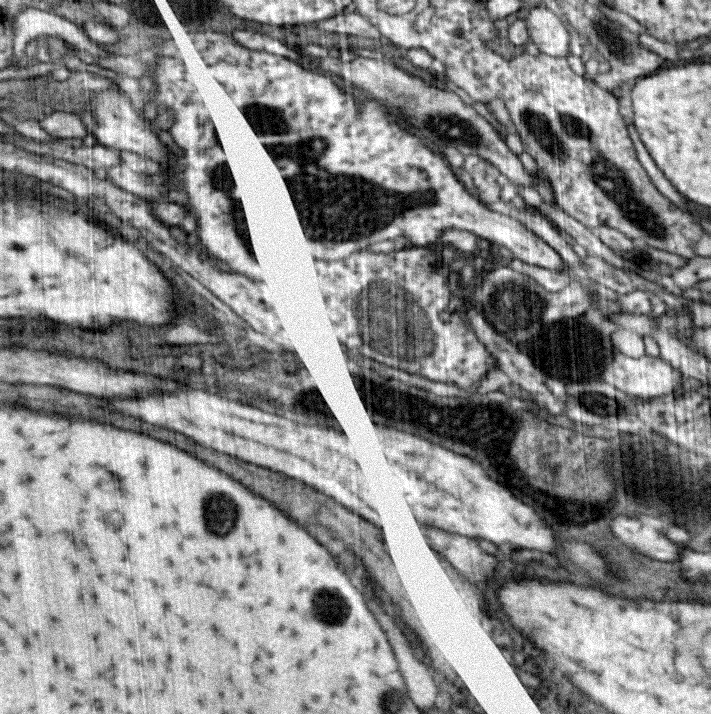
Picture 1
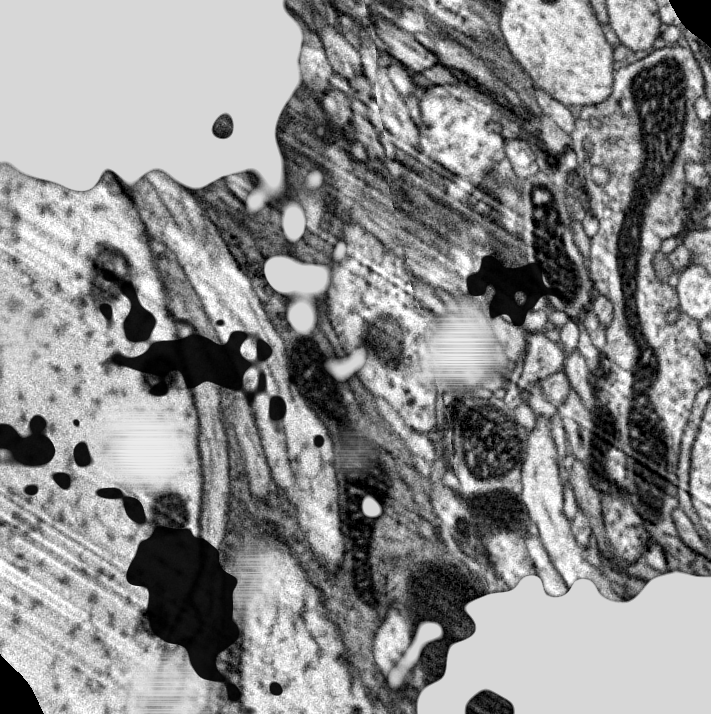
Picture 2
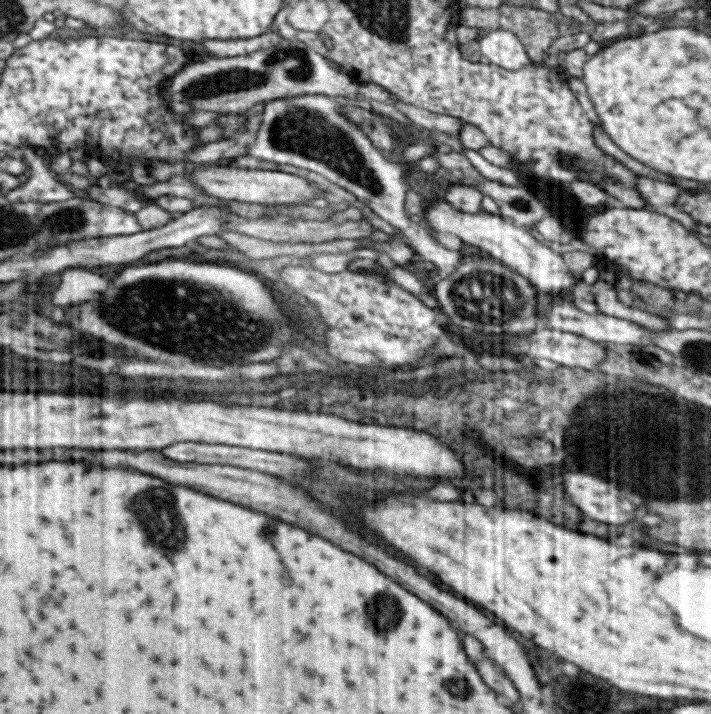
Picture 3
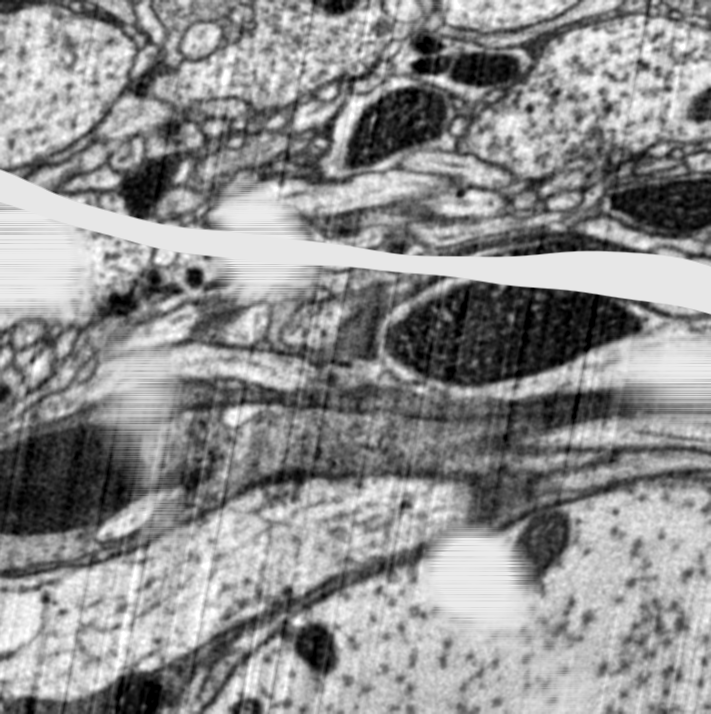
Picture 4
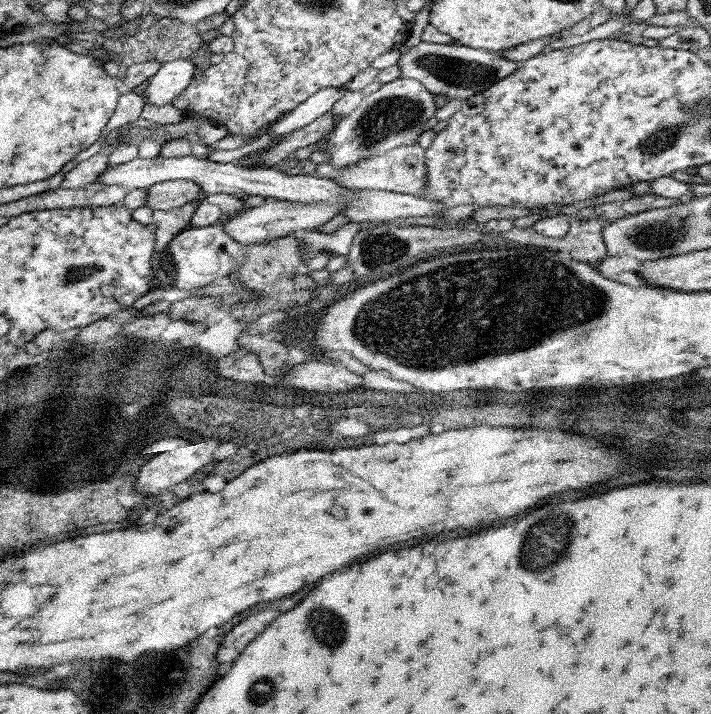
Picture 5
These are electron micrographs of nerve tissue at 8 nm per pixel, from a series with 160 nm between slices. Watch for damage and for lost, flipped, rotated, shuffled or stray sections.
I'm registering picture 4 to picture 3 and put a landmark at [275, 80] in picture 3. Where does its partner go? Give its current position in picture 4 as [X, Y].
[436, 74]

